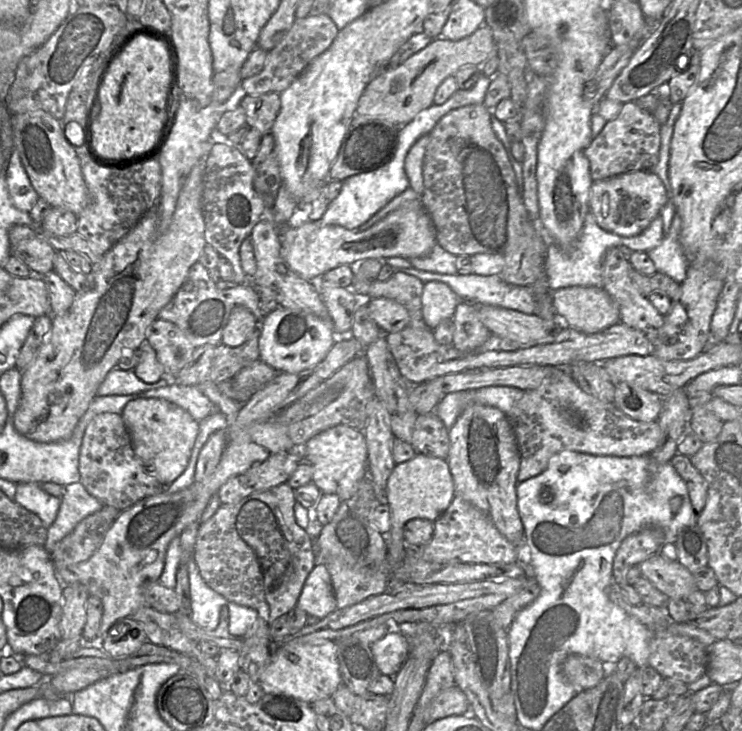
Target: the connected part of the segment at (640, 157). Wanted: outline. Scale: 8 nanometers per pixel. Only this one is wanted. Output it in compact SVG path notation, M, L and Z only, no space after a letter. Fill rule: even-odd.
M635 101L625 103L619 114L607 122L603 130L593 138L586 149L586 157L589 160L593 182L629 172L642 171L654 173L659 161L661 146L660 131L661 125L657 122L652 113L640 108Z

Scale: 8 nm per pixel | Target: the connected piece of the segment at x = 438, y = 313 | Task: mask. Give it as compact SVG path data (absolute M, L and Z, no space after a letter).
M428 281L422 293L423 319L434 330L442 321L453 318L459 297L443 282Z

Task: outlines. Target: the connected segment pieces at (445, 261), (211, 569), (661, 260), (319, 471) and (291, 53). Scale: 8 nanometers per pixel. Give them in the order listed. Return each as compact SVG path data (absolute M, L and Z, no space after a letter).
M436 243L432 251L424 256L417 258L405 258L401 256L392 256L386 258L389 264L410 268L416 267L419 270L435 272L440 274L457 274L456 255L448 252Z
M287 483L254 492L238 503L220 505L215 514L198 528L193 559L205 583L216 593L230 602L257 611L258 618L244 635L243 646L239 653L239 666L253 683L258 683L261 674L271 661L275 650L270 637L270 626L279 617L294 608L303 585L315 565L314 542L294 517L294 489Z
M676 213L668 234L647 254L653 261L657 272L669 276L681 285L686 279L689 265L680 244L680 230L681 218Z
M337 425L318 433L301 447L301 453L304 460L313 466L312 481L321 493L336 494L341 501L355 493L358 482L367 473L367 443L364 433L350 426Z
M328 14L308 15L295 19L293 25L280 42L267 53L264 68L258 74L241 81L242 94L265 94L285 91L320 54L326 51L336 38L339 29Z

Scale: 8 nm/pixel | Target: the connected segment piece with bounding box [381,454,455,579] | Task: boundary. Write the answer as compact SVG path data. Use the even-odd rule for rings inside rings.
M416 454L411 460L397 464L392 470L386 488L386 502L391 513L391 528L381 534L387 545L391 579L402 566L406 556L403 536L405 524L412 519L428 519L434 522L451 504L455 496L454 483L445 459Z

